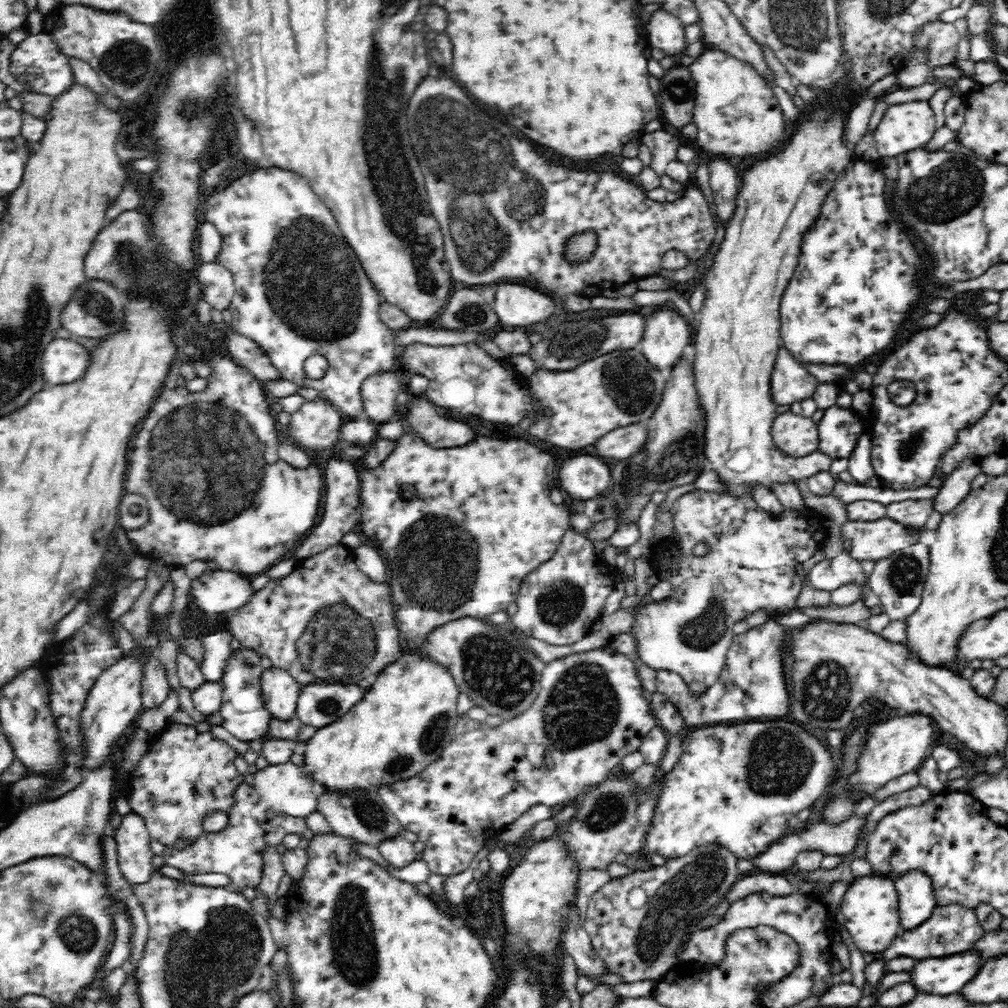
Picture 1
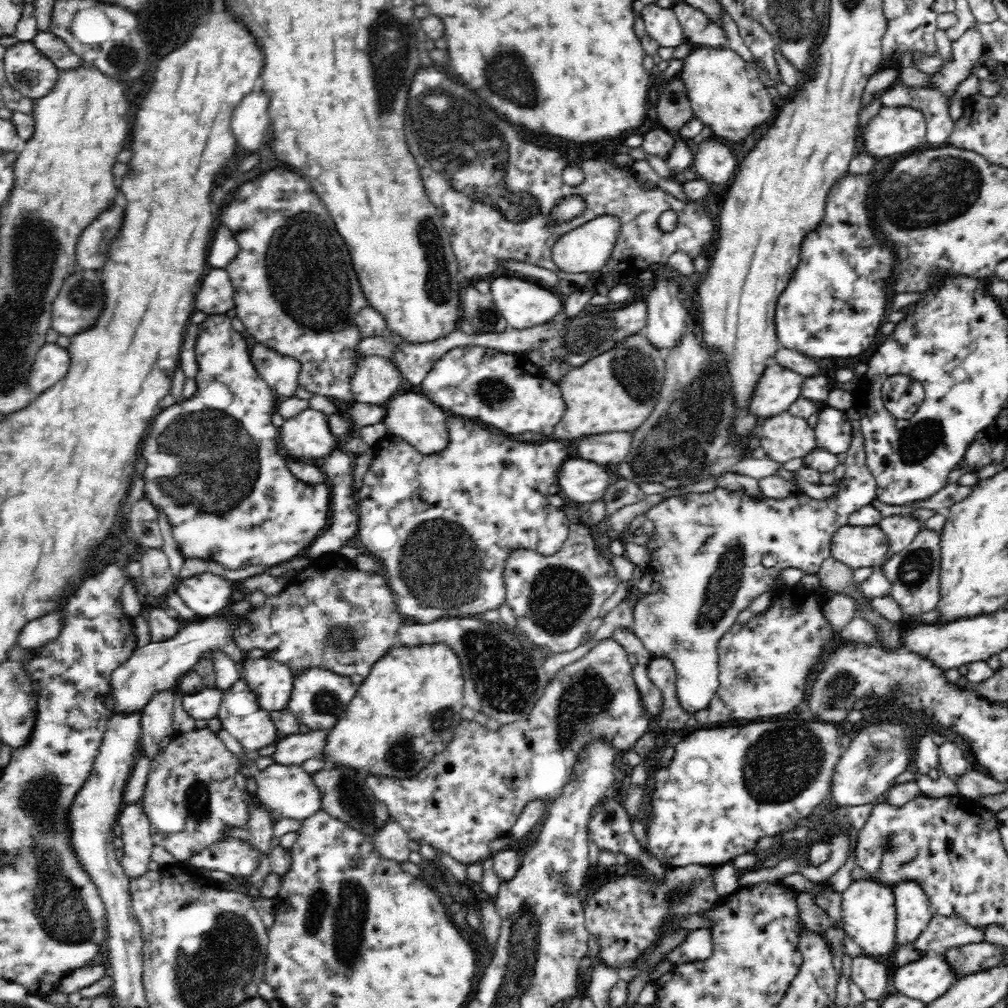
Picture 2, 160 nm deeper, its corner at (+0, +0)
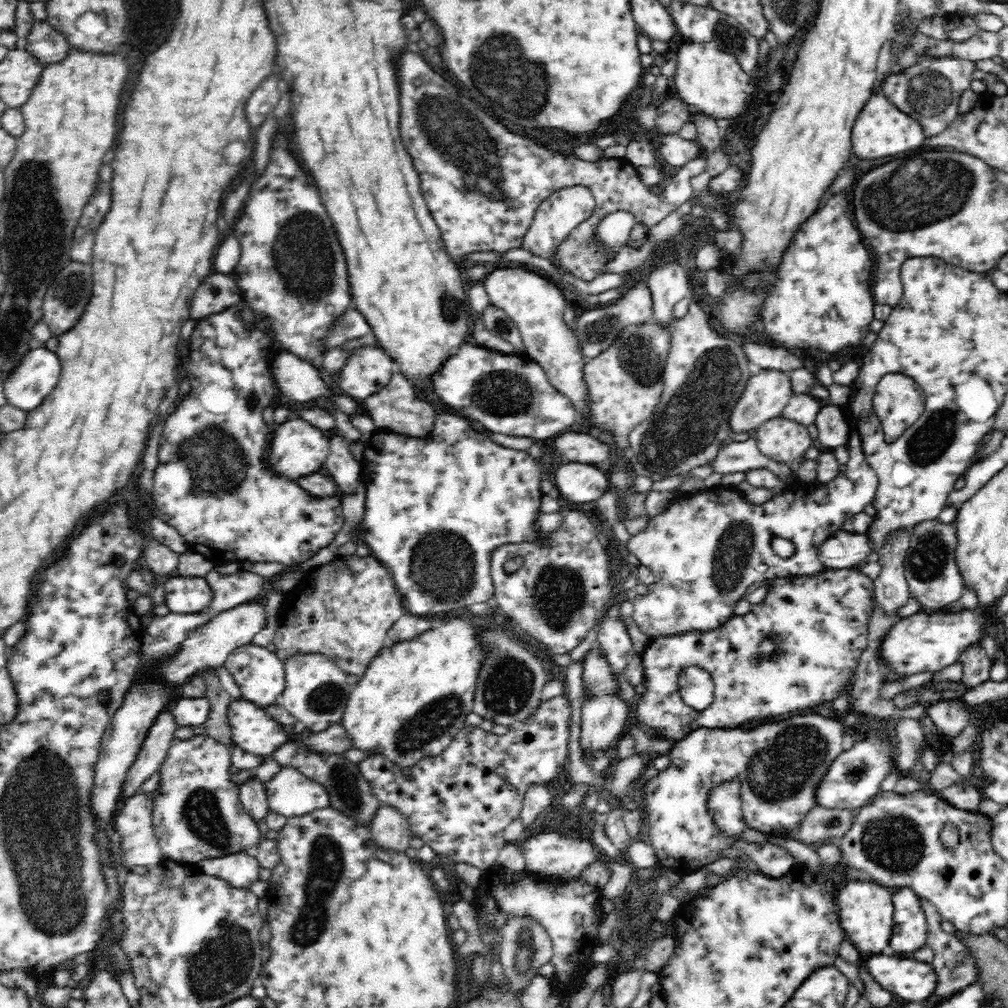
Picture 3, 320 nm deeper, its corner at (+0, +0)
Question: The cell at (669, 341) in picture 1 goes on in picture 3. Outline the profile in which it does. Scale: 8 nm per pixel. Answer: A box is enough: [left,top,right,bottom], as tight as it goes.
[645,262,691,329]

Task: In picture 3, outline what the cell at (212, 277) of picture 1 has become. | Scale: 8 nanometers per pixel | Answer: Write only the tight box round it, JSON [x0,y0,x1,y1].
[192,273,241,318]

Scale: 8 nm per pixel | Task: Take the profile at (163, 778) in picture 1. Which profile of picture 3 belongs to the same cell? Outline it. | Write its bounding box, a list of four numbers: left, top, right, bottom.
[150,732,259,866]

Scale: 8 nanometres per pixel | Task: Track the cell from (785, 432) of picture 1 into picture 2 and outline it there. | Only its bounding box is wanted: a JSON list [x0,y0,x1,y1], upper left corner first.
[757,411,817,462]

